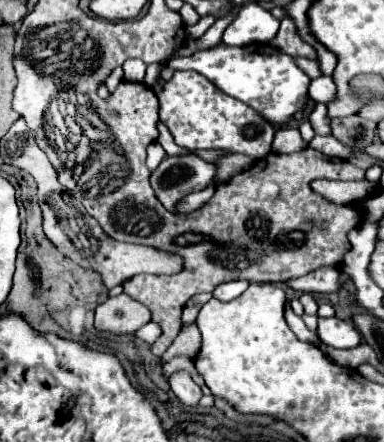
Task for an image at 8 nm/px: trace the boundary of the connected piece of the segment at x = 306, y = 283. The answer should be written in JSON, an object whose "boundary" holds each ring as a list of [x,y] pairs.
{"boundary":[[[324,267],[308,275],[302,275],[298,279],[288,279],[284,283],[290,289],[304,291],[304,293],[332,293],[334,289],[338,289],[338,277],[340,277],[340,269]]]}

